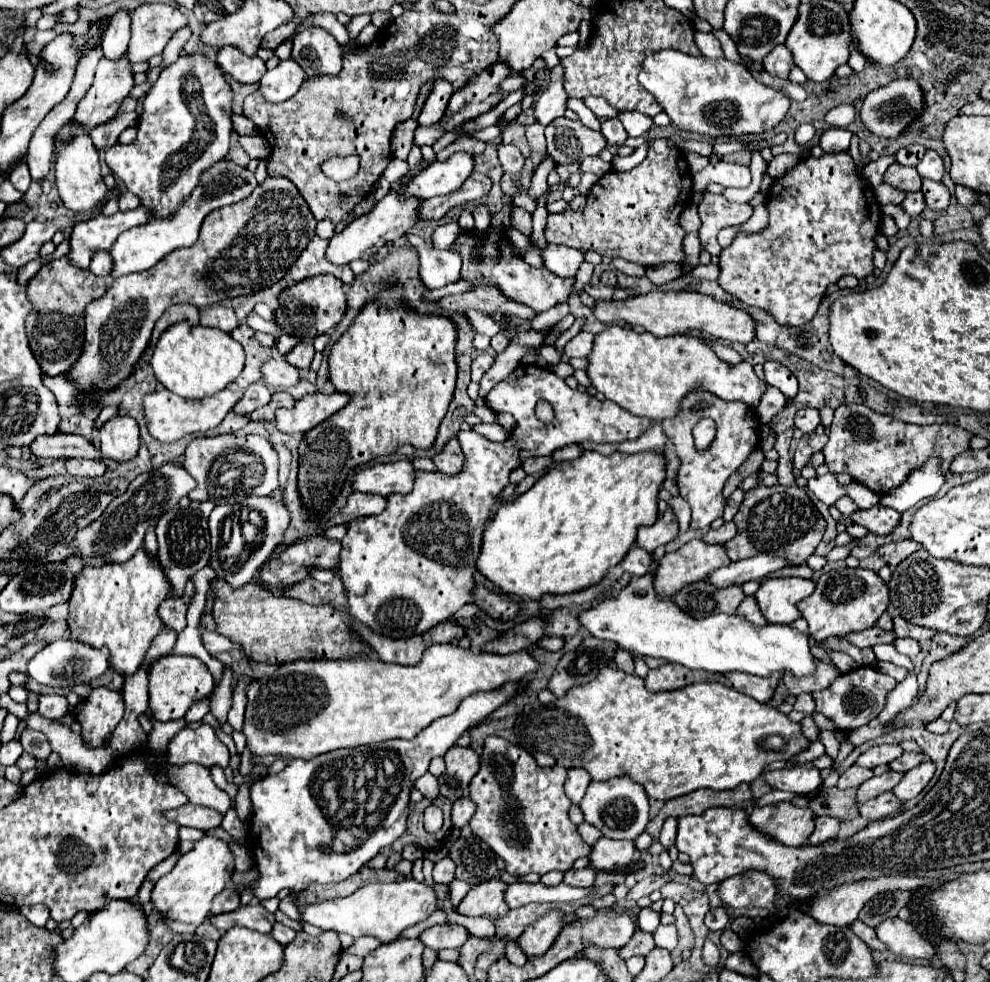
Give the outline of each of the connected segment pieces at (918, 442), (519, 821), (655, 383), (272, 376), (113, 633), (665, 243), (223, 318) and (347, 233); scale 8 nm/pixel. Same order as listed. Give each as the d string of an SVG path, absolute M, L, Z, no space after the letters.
M842 404L834 410L828 438L830 440L822 448L822 454L830 472L850 474L858 484L864 484L882 496L898 488L910 476L910 472L922 466L930 456L940 456L942 472L946 472L952 458L970 448L972 434L952 424L916 426L878 414L862 404Z
M498 736L486 738L484 752L480 758L482 758L482 766L474 782L470 782L470 798L478 806L476 814L470 820L470 830L478 834L478 838L482 838L506 862L506 870L510 874L514 876L522 876L530 872L546 874L550 870L566 872L572 868L576 858L590 854L590 846L580 838L580 834L576 832L576 824L572 824L568 818L568 808L572 802L564 792L564 780L568 772L564 766L542 768L534 762L534 758L524 748L510 744L508 740Z
M610 326L596 336L588 362L586 370L598 392L628 412L654 422L674 418L680 410L680 402L694 390L710 392L724 402L740 400L754 410L768 388L766 380L754 374L752 364L724 362L702 338L686 334L658 338L650 332L638 334L630 328Z
M284 358L266 362L262 366L262 372L264 372L264 380L266 380L268 388L272 388L272 390L286 390L290 386L296 386L302 380L300 370L290 366Z
M138 550L134 558L124 564L106 564L102 568L84 568L76 580L70 596L70 640L90 644L94 648L106 646L110 652L110 668L120 676L134 674L164 622L158 616L158 606L168 598L170 582L164 576L158 560Z
M652 140L648 156L640 166L628 172L610 170L592 186L590 194L596 196L586 196L584 210L568 208L562 214L548 214L548 244L562 244L580 252L594 250L602 256L624 258L644 268L684 262L682 242L686 232L680 226L680 214L692 202L692 174L684 152L666 140Z
M213 304L200 309L199 312L202 326L220 328L222 332L232 332L238 326L238 320L236 320L236 314L232 308Z
M402 188L398 192L386 194L372 212L356 218L350 222L342 232L338 232L326 250L326 260L336 266L348 266L352 260L368 260L372 254L376 254L384 244L398 240L402 234L406 234L416 222L418 222L418 206L422 200L410 198L408 202L398 202L398 194L402 194Z

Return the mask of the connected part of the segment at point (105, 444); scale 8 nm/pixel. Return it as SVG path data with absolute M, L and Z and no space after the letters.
M114 416L100 428L100 450L106 460L126 462L138 454L140 430L130 416Z

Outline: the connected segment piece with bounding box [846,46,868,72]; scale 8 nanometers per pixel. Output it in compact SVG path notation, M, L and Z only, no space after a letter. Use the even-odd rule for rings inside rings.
M854 46L854 50L852 50L852 54L850 54L850 58L848 58L846 64L848 64L854 72L860 72L860 70L864 70L864 66L868 64L868 60L862 58L862 54L858 52L858 46Z

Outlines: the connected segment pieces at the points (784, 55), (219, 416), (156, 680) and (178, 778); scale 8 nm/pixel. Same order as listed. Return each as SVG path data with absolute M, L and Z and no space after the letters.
M784 44L776 46L776 48L764 58L764 70L770 72L772 76L782 78L782 80L788 80L788 74L790 74L792 68L794 68L794 60L792 60L790 50L788 50Z
M166 388L152 392L144 398L144 418L146 418L148 432L160 442L176 442L186 434L206 432L224 420L224 416L234 408L238 398L240 398L240 394L232 392L230 388L226 388L214 396L206 396L202 400L184 400Z
M168 654L164 658L158 658L150 664L148 670L148 692L150 692L150 710L154 714L154 720L158 722L170 722L184 718L188 708L210 696L214 690L214 680L206 664L194 656L178 656L178 654Z
M186 764L172 770L172 766L166 766L166 776L180 792L188 796L188 802L216 808L220 814L226 814L226 810L230 808L230 796L212 782L208 768Z

